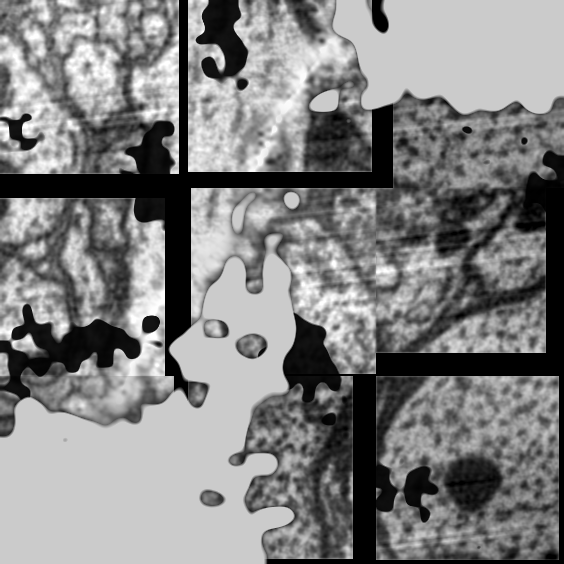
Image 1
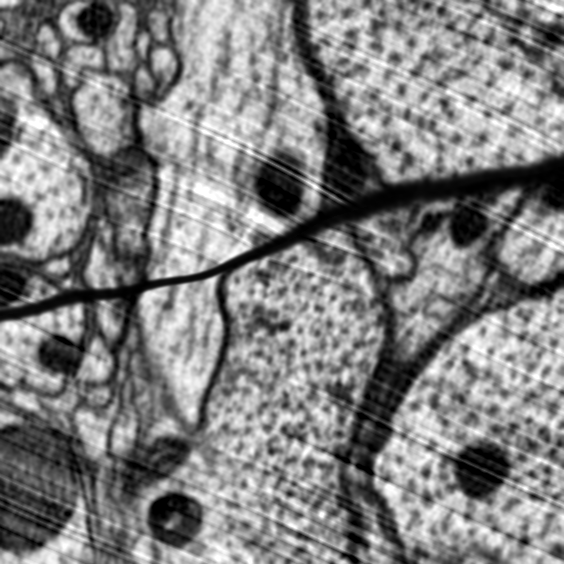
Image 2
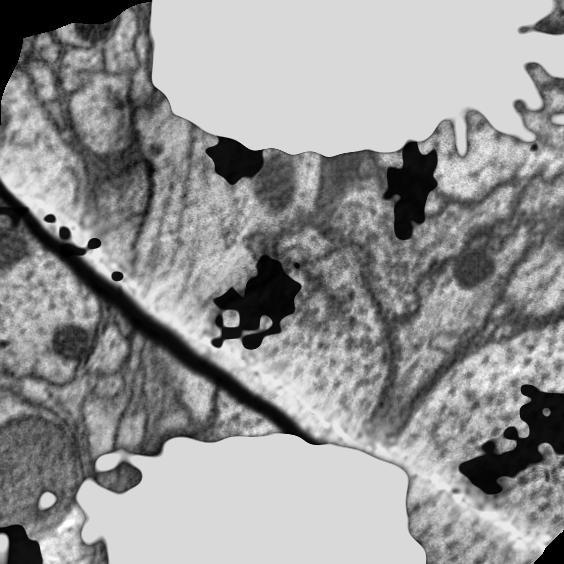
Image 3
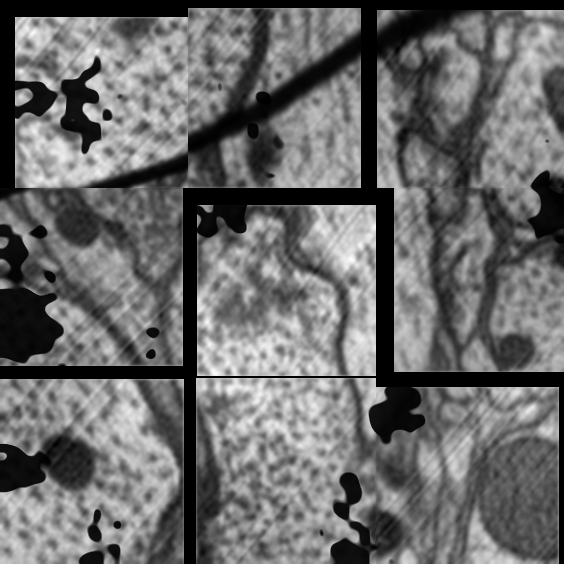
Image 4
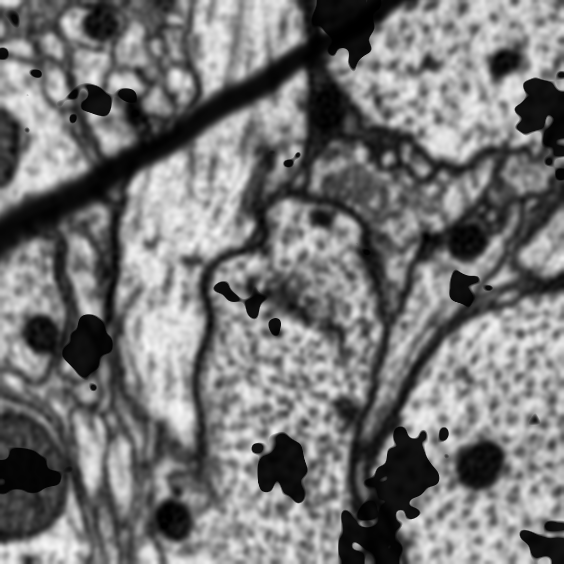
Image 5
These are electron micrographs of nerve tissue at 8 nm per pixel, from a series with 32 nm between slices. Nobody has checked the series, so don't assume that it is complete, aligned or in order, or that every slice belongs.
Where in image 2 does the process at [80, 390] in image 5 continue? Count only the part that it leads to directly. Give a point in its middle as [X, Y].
[99, 396]

